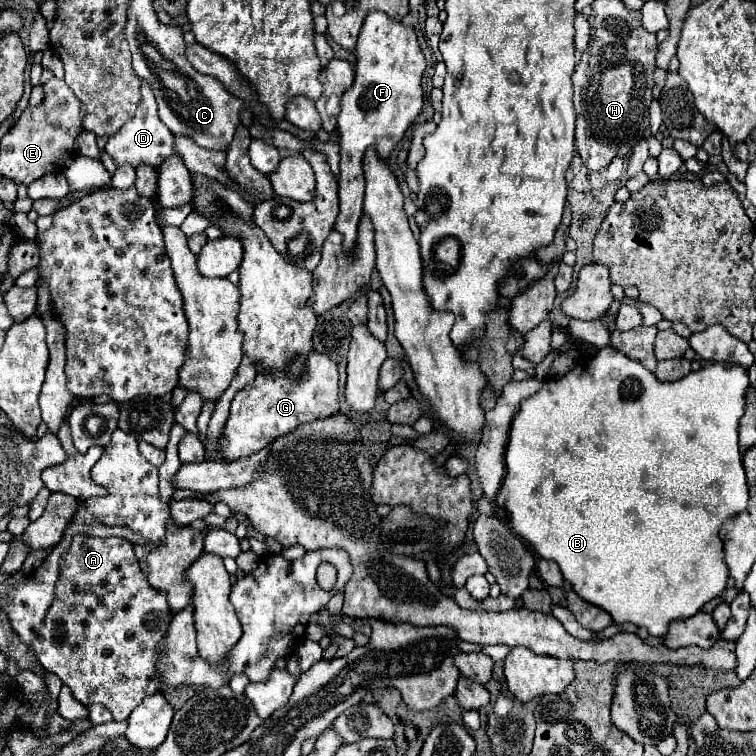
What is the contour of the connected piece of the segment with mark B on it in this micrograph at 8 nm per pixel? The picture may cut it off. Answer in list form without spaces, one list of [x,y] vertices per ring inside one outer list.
[[[602,348],[594,358],[578,362],[566,376],[544,378],[542,388],[520,404],[510,426],[510,438],[506,444],[506,478],[498,490],[496,508],[538,558],[558,564],[562,576],[572,584],[582,600],[610,612],[616,624],[630,622],[638,628],[646,628],[650,636],[662,636],[670,622],[694,616],[706,602],[722,594],[726,588],[728,568],[724,564],[720,530],[726,522],[732,522],[742,514],[748,504],[748,486],[738,450],[738,420],[744,414],[744,392],[748,386],[748,370],[744,366],[726,366],[722,362],[690,372],[686,378],[676,382],[658,382],[654,374],[620,350]]]

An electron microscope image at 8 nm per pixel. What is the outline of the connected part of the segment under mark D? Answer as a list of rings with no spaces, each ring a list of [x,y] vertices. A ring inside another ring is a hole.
[[[142,80],[140,86],[140,94],[142,94],[142,102],[138,104],[138,110],[134,114],[134,118],[130,118],[130,122],[126,122],[118,134],[114,134],[108,144],[106,144],[106,152],[116,160],[118,166],[130,162],[132,166],[138,166],[140,162],[146,162],[154,168],[158,168],[170,154],[174,154],[172,142],[174,142],[174,134],[168,130],[168,126],[158,118],[158,106],[156,106],[156,98],[154,92],[150,90],[150,84],[146,80]]]

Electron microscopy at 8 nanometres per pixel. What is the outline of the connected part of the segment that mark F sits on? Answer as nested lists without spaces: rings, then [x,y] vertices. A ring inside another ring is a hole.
[[[370,12],[364,20],[364,26],[358,36],[356,46],[356,78],[350,90],[342,94],[342,110],[338,114],[338,146],[340,146],[340,176],[338,176],[338,188],[340,188],[340,214],[336,218],[334,230],[344,236],[342,248],[344,254],[352,260],[354,248],[356,248],[356,236],[358,236],[358,220],[362,216],[362,196],[364,196],[364,176],[362,176],[362,160],[368,148],[376,148],[380,160],[388,160],[396,144],[402,140],[406,130],[412,126],[412,122],[418,118],[424,96],[422,96],[422,72],[426,68],[424,54],[418,46],[416,34],[412,28],[406,28],[402,22],[390,20],[386,14]]]

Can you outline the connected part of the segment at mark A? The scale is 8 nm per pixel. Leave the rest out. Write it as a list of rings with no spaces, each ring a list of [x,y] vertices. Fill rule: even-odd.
[[[74,536],[70,550],[62,558],[54,602],[46,612],[38,638],[32,642],[32,650],[48,672],[70,686],[78,702],[84,706],[104,704],[112,710],[114,720],[120,722],[126,720],[146,696],[158,692],[156,666],[158,658],[166,652],[160,650],[160,642],[168,634],[172,618],[174,614],[170,614],[170,608],[166,606],[166,594],[154,590],[150,582],[146,582],[146,574],[142,574],[128,540]]]

